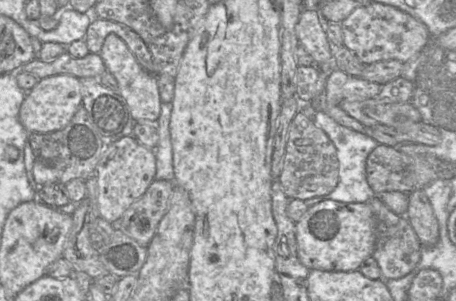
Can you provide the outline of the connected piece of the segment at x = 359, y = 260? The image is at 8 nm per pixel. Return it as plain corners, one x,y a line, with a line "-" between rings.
324,200
308,208
295,223
297,253
309,270
349,272
358,270
375,248
375,218
368,203

